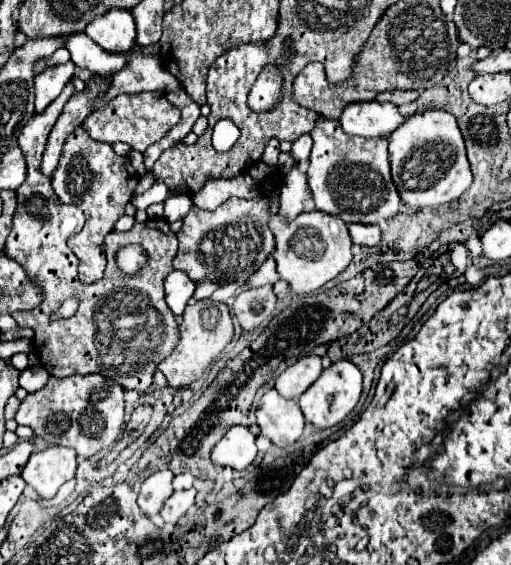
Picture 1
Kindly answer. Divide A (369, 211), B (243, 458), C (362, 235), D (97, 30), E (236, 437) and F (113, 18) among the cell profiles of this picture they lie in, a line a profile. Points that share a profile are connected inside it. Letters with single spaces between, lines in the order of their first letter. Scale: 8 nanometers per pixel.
A
B E
C
D F

